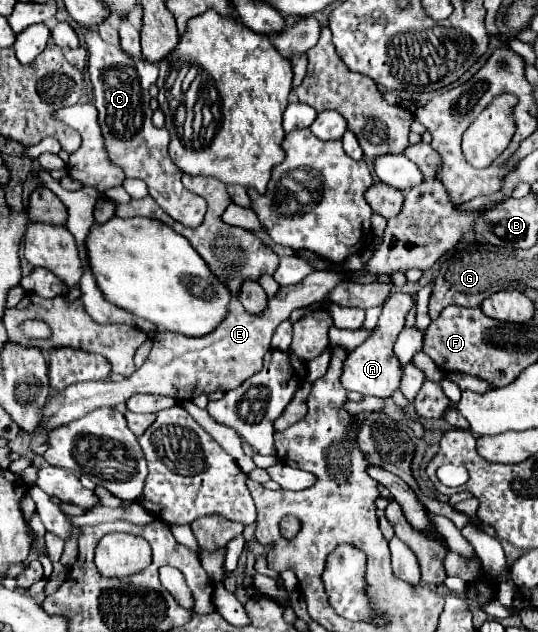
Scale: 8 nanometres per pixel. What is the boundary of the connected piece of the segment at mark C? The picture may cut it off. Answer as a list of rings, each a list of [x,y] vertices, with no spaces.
[[[87,33],[85,41],[89,51],[87,71],[93,83],[95,107],[99,111],[99,125],[111,163],[121,167],[125,171],[125,177],[145,181],[149,187],[149,195],[175,221],[183,223],[185,227],[199,227],[199,223],[205,217],[207,203],[203,197],[189,193],[183,187],[181,183],[183,171],[179,171],[171,163],[167,153],[169,131],[165,127],[153,127],[151,123],[153,111],[149,109],[149,85],[157,81],[157,73],[159,73],[157,65],[125,55],[121,47],[107,45],[99,37],[99,33]]]

